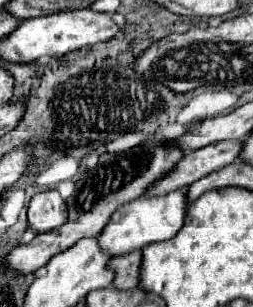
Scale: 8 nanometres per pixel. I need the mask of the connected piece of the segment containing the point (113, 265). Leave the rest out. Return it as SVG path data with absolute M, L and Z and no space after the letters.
M133 251L131 255L119 255L119 259L111 259L107 267L115 273L113 287L127 291L135 289L139 283L139 259L141 251Z

